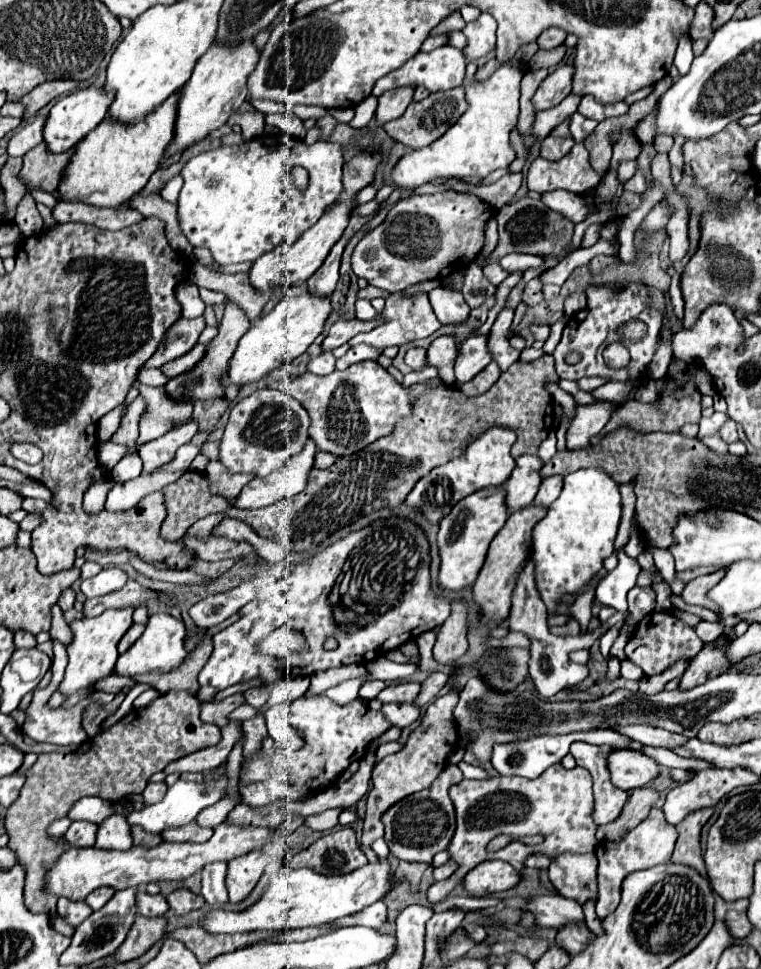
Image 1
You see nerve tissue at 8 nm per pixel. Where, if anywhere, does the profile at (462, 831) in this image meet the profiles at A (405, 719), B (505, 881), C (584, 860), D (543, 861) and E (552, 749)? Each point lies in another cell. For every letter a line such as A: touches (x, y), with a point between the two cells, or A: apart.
A: apart
B: touches (489, 860)
C: touches (572, 852)
D: touches (534, 853)
E: touches (529, 778)

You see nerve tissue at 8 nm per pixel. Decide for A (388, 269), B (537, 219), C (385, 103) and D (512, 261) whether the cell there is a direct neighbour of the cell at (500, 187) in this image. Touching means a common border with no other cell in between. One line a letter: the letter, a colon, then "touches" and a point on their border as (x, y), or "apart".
A: touches (475, 195)
B: touches (502, 205)
C: apart
D: apart

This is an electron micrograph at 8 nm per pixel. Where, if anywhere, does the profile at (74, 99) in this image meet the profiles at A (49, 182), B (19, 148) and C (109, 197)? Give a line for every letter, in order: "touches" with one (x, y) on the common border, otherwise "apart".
A: touches (56, 152)
B: touches (43, 128)
C: touches (91, 130)

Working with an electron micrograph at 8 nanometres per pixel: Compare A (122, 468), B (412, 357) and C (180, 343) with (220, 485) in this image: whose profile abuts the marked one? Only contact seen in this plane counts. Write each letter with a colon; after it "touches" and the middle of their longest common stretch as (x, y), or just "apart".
A: apart
B: apart
C: apart

